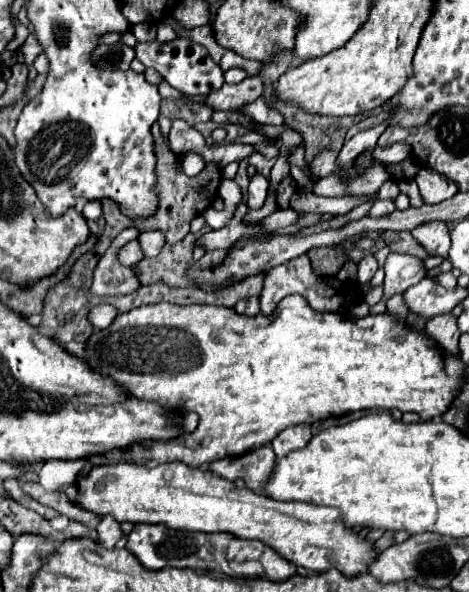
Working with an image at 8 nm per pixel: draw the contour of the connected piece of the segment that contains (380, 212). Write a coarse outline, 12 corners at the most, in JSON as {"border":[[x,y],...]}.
{"border":[[392,200],[372,206],[370,216],[386,216],[396,210]]}

